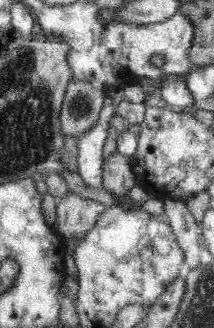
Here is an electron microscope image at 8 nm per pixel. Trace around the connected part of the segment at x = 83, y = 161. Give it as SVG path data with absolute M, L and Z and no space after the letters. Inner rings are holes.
M107 104L101 111L97 126L78 136L77 172L88 186L101 187L104 178L102 147L108 135L111 120L117 114L117 106Z

